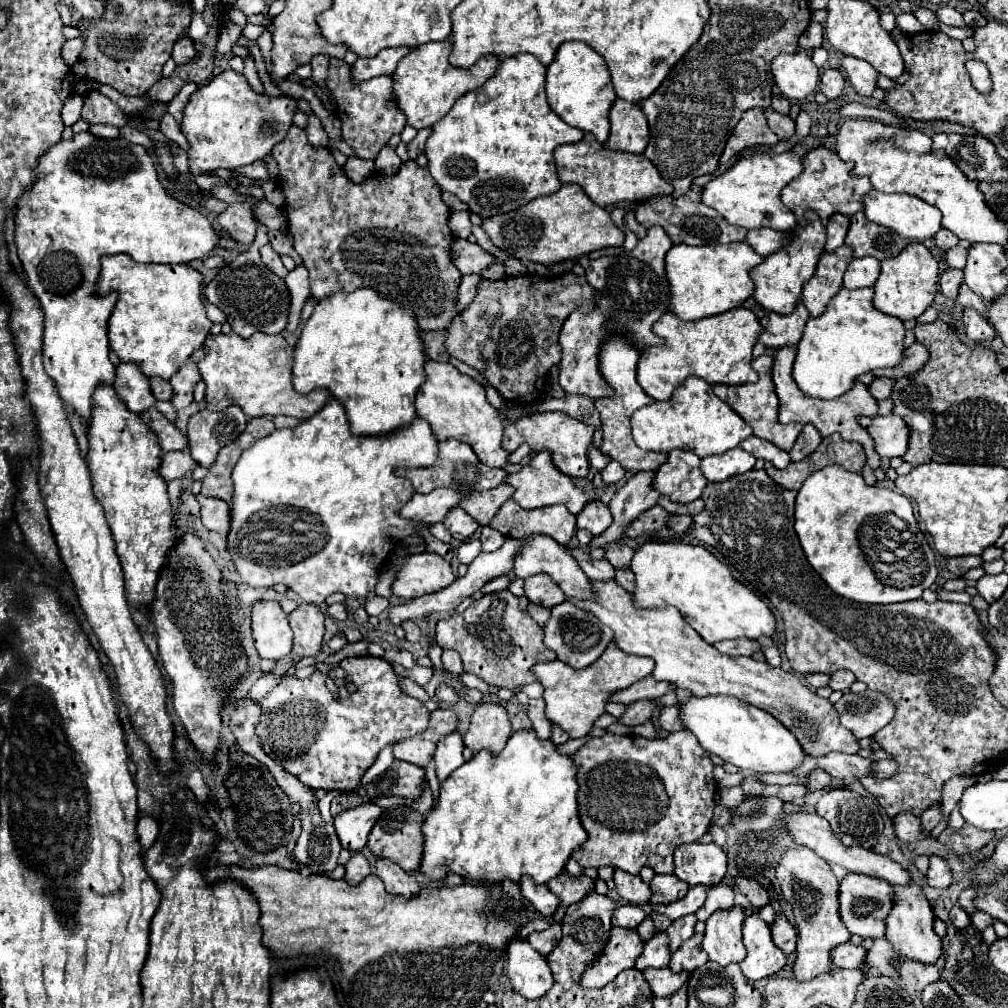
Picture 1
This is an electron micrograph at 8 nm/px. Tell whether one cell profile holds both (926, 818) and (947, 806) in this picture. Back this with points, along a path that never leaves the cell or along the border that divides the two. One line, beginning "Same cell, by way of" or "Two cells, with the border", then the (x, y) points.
Two cells, with the border (929, 833), (942, 819), (942, 810), (940, 804)

